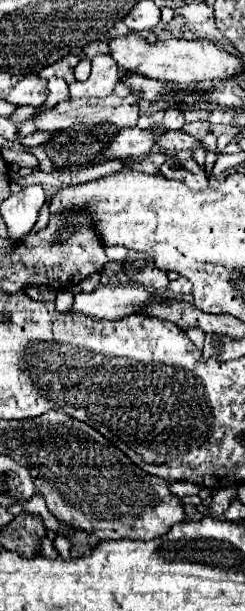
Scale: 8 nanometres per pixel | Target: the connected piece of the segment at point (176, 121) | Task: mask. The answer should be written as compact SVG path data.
M168 107L166 113L164 113L162 123L164 123L168 129L174 131L174 129L182 129L182 125L186 123L186 119L184 119L184 115L182 115L176 107Z

